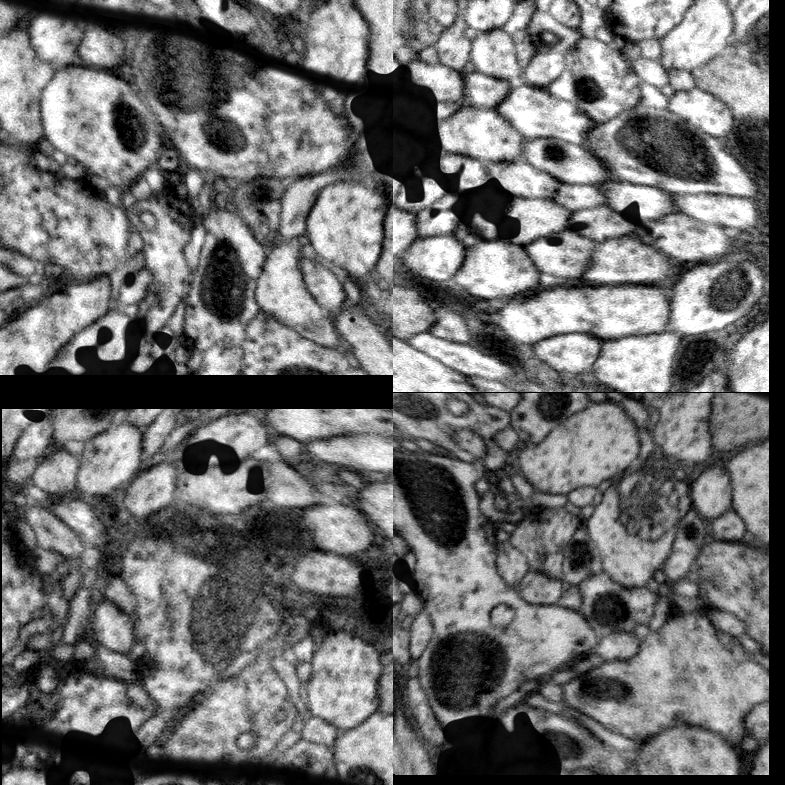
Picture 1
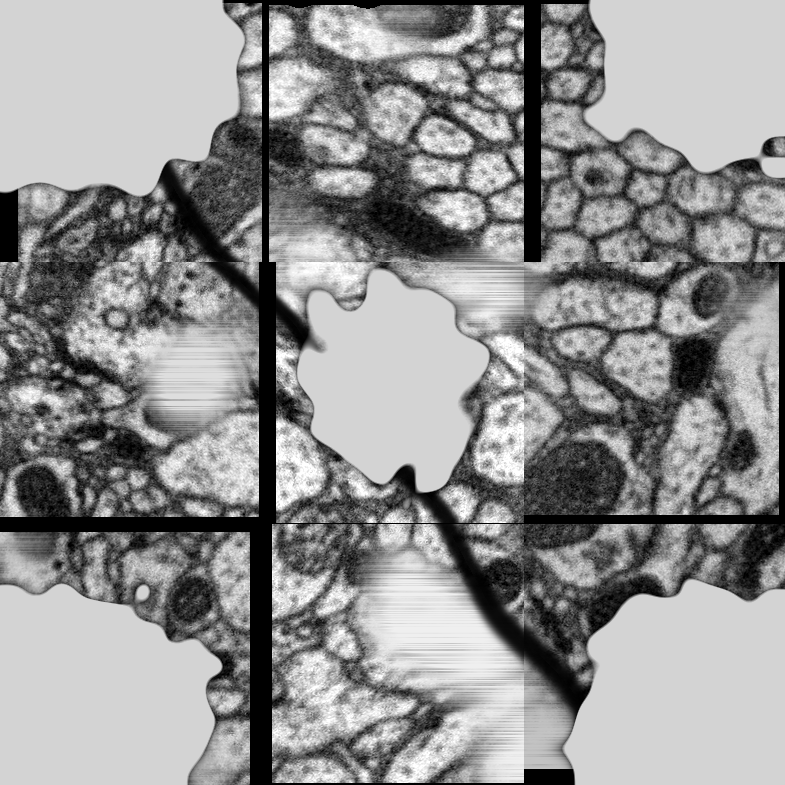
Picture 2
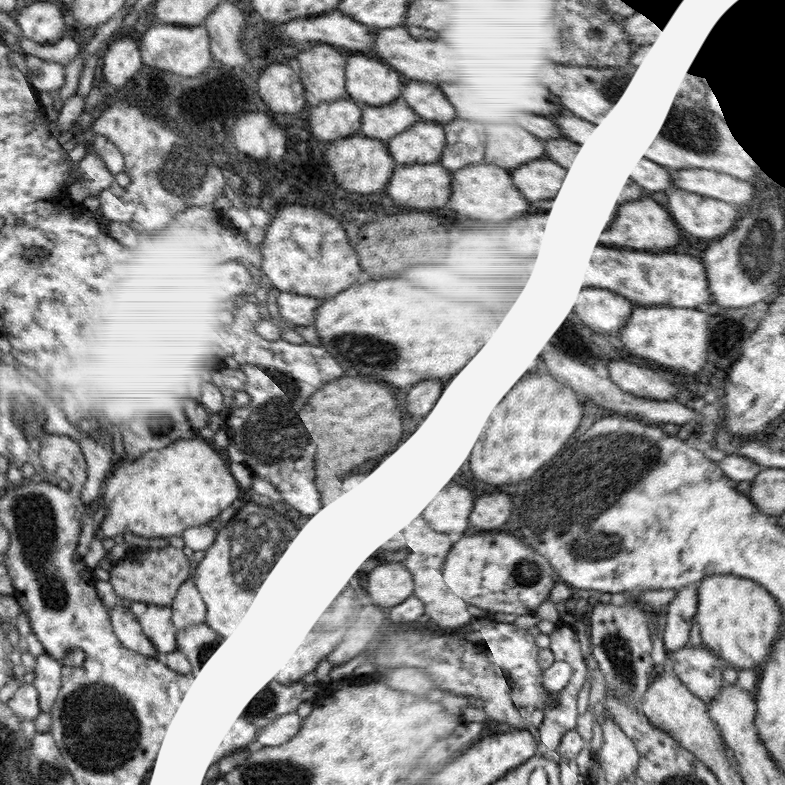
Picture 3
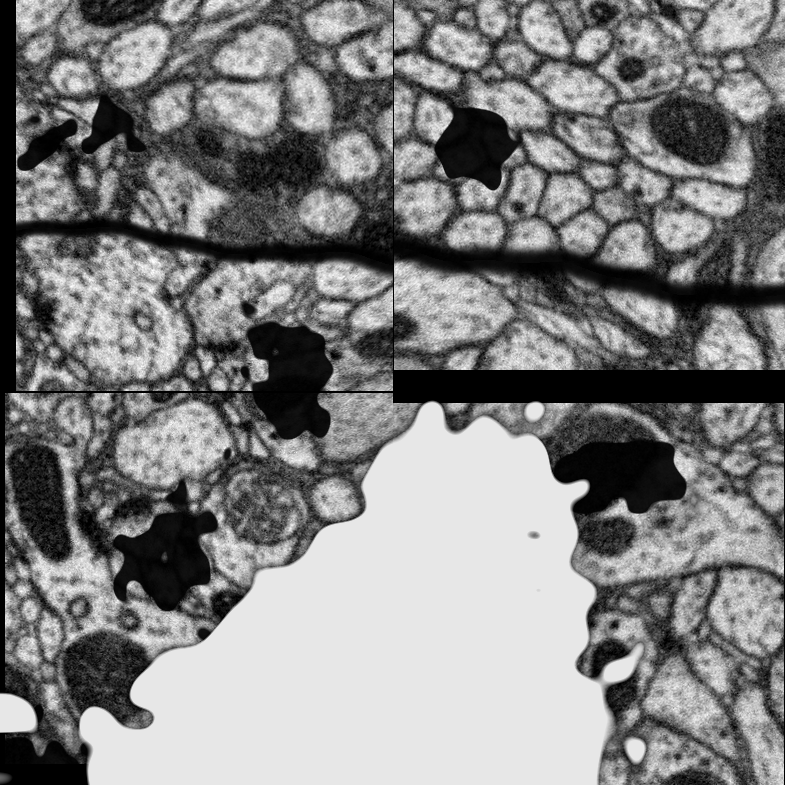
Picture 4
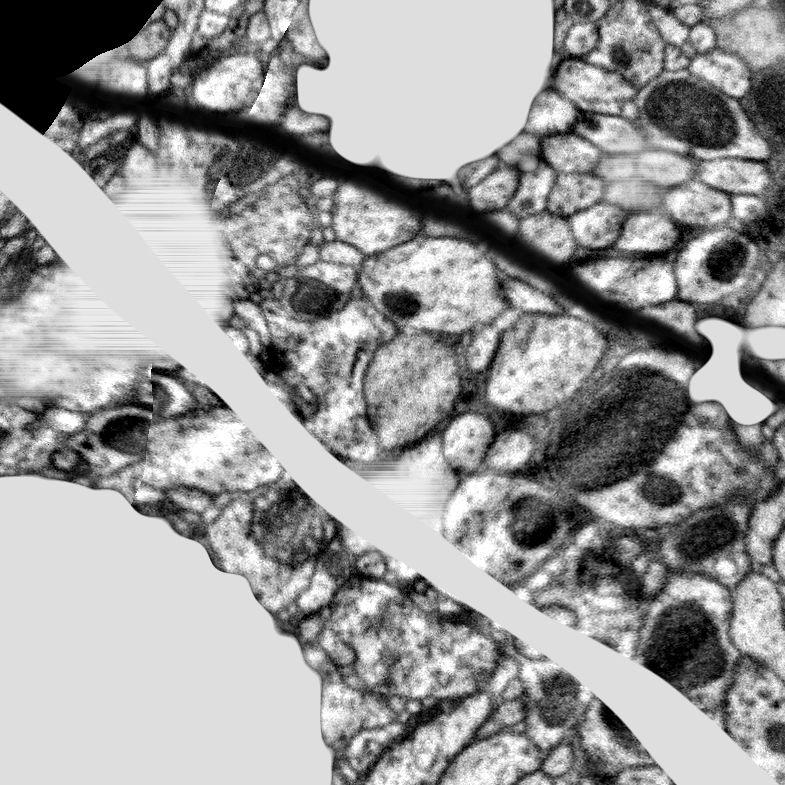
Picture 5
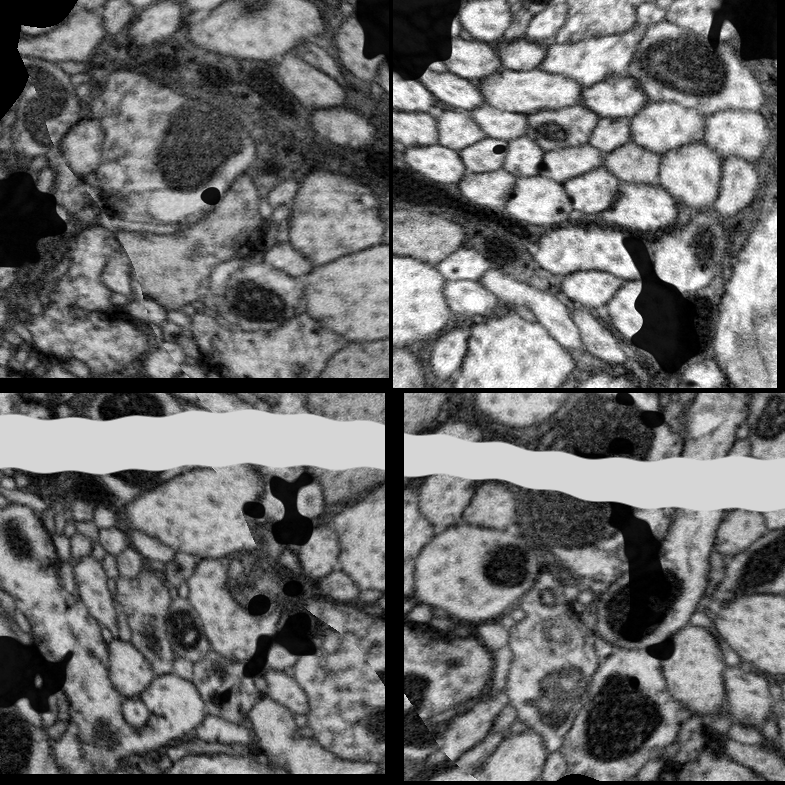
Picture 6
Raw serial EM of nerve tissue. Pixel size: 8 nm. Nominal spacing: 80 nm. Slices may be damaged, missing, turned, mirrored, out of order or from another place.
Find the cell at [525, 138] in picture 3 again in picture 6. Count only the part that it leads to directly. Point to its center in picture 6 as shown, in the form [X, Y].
[561, 165]

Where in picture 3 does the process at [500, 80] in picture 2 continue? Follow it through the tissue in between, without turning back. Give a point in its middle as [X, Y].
[379, 8]

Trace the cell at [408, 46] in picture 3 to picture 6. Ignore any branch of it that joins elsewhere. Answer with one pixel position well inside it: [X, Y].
[530, 93]

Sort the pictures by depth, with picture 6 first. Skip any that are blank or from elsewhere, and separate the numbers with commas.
6, 2, 5, 1, 4, 3

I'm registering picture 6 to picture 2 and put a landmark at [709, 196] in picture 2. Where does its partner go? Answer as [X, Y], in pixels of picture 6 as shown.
[666, 130]

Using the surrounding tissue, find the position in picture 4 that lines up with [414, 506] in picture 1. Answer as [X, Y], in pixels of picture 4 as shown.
[21, 505]

